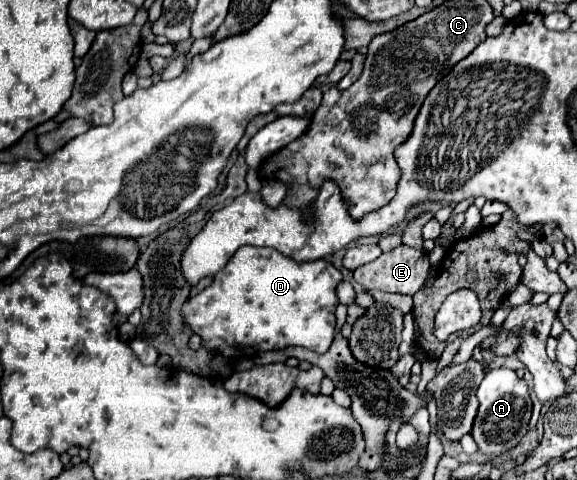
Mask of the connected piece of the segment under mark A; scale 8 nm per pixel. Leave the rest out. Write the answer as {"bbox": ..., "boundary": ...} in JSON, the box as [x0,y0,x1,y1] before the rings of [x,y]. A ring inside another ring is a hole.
{"bbox":[472,367,532,457],"boundary":[[[506,367],[488,369],[486,377],[482,379],[478,387],[478,401],[480,401],[480,409],[474,421],[472,437],[478,443],[480,453],[496,457],[496,455],[512,451],[526,435],[528,421],[532,415],[532,401],[528,395],[526,381],[520,379],[516,371],[506,369]]]}

